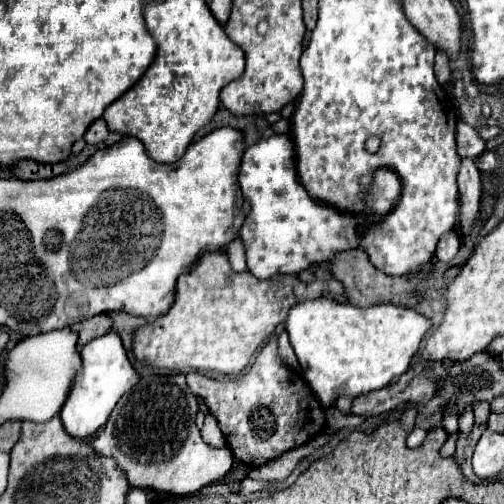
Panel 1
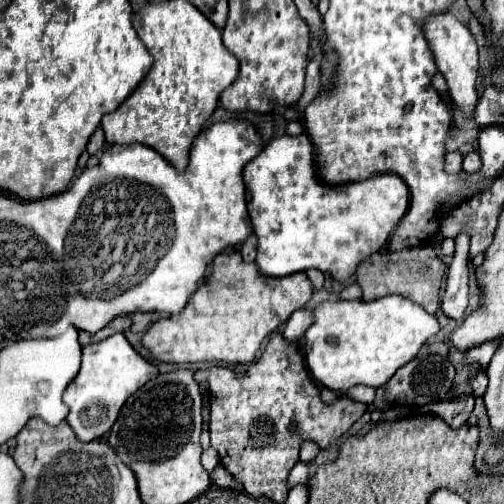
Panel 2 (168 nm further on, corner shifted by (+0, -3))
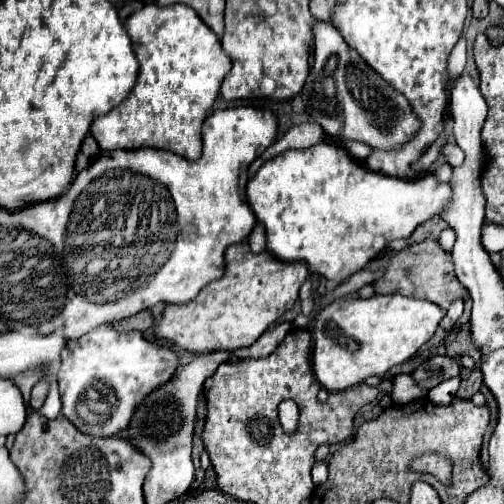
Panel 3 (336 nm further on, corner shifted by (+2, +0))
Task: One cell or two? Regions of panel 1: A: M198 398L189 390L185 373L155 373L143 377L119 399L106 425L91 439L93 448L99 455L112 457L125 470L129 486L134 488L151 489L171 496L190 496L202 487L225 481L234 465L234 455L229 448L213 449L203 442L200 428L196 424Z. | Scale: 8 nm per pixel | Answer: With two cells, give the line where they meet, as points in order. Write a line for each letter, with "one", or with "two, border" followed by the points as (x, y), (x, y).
A: one

